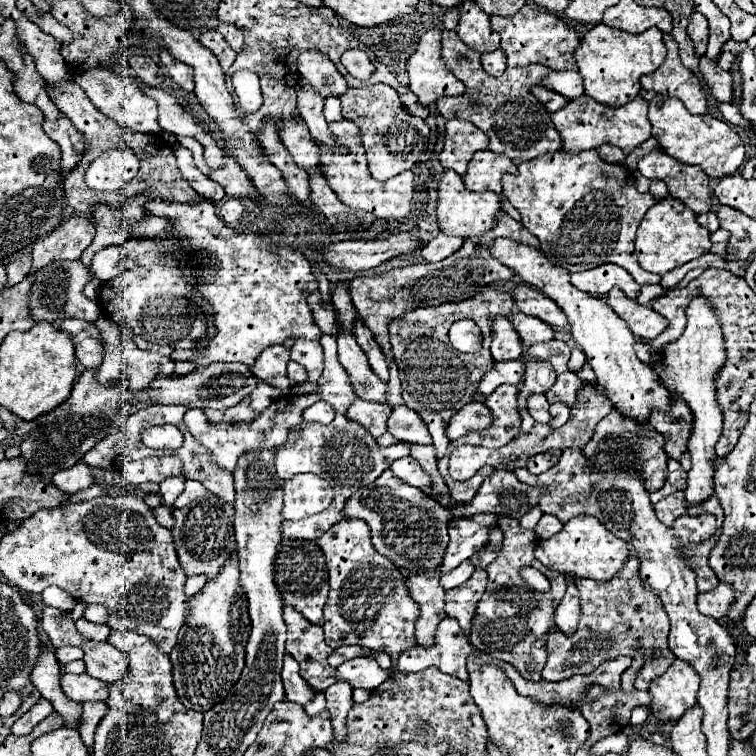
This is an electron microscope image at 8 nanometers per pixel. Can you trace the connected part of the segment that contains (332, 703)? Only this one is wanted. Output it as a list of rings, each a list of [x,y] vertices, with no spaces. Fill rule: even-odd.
[[[338,680],[324,694],[326,694],[326,710],[332,714],[334,738],[344,740],[344,736],[346,736],[346,714],[354,704],[352,686],[344,680]]]

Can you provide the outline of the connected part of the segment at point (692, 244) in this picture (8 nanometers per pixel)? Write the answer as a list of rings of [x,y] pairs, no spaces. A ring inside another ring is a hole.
[[[670,196],[660,200],[656,206],[652,206],[646,212],[636,234],[636,256],[640,266],[646,272],[654,272],[660,276],[674,268],[680,268],[682,264],[694,258],[708,254],[710,246],[712,246],[710,232],[696,222],[696,214],[688,206],[684,206],[680,200]]]

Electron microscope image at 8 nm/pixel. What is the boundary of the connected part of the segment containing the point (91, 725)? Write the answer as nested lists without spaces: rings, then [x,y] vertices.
[[[84,702],[82,704],[82,718],[80,718],[80,736],[84,740],[84,744],[88,748],[92,748],[94,744],[94,732],[98,722],[104,718],[106,714],[106,702]]]

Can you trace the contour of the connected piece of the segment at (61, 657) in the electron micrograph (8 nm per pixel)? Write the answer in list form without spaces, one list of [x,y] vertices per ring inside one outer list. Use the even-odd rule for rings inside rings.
[[[62,648],[62,650],[56,650],[56,658],[60,664],[66,664],[66,662],[72,662],[72,660],[78,660],[82,658],[84,652],[80,648]]]

